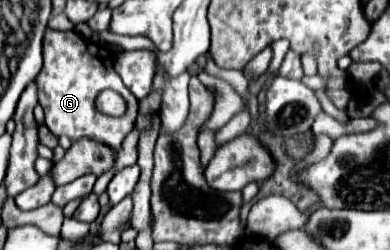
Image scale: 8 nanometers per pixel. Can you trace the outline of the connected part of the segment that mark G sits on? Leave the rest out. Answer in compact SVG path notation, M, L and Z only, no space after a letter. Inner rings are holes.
M46 29L44 33L44 67L36 77L38 103L46 113L48 129L60 137L68 135L72 141L80 137L92 137L120 151L124 137L130 133L138 115L138 99L124 87L120 75L112 69L114 57L112 51L100 47L88 39L82 39L76 31L54 31ZM102 89L112 89L120 93L126 101L126 112L121 117L110 117L98 111L96 97Z

